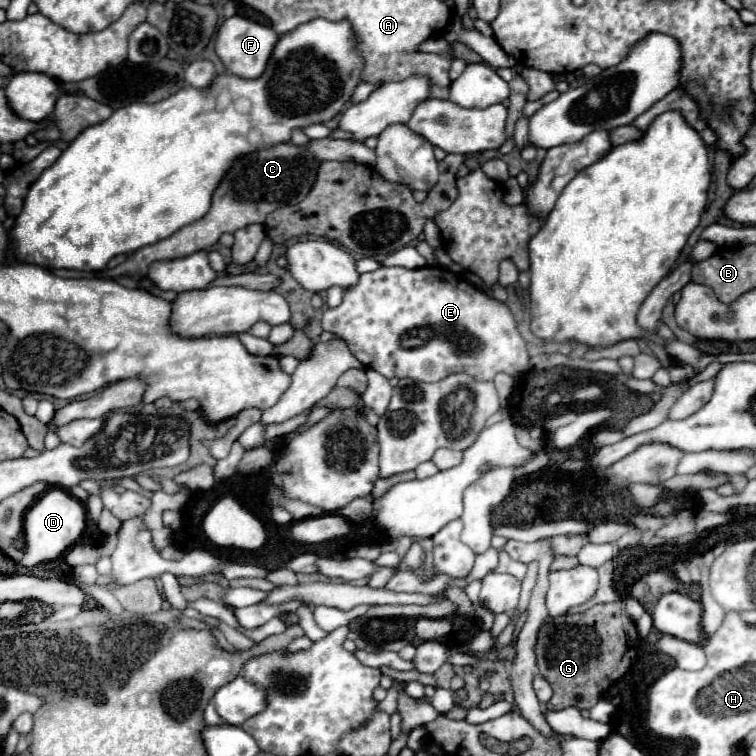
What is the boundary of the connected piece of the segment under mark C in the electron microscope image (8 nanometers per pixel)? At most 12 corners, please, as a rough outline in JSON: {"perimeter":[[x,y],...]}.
{"perimeter":[[279,143],[241,155],[211,209],[125,263],[59,277],[147,277],[153,261],[213,247],[305,199],[319,161]]}

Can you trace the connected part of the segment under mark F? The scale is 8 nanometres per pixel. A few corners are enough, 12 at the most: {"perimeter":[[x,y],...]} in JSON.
{"perimeter":[[235,15],[215,51],[229,73],[257,79],[279,35]]}

